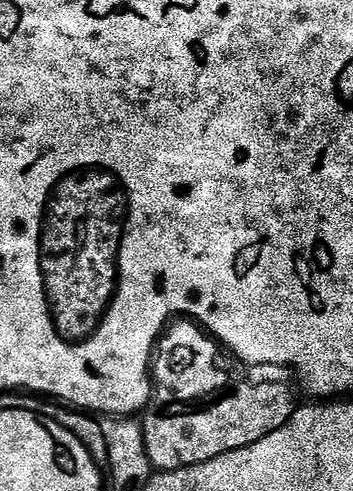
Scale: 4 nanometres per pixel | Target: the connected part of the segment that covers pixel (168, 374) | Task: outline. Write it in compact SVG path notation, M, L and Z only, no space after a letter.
M165 332L154 353L154 396L150 411L142 417L146 451L156 471L206 463L218 459L218 455L250 447L250 443L266 439L270 431L278 431L298 408L297 401L288 397L288 389L281 385L244 389L244 393L236 393L236 397L228 397L228 401L220 401L220 389L216 389L216 385L196 385L196 389L184 393L180 401L168 401L168 381L176 381L176 341Z

